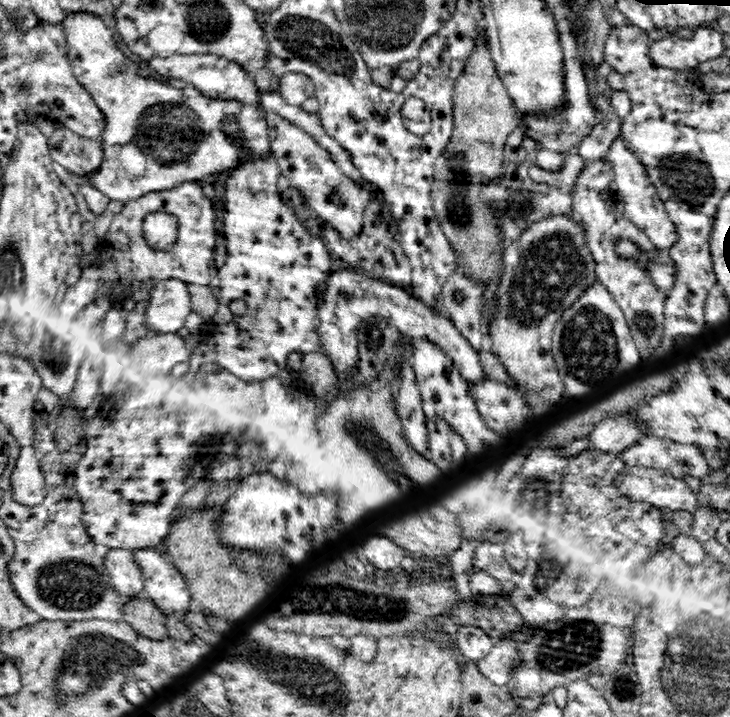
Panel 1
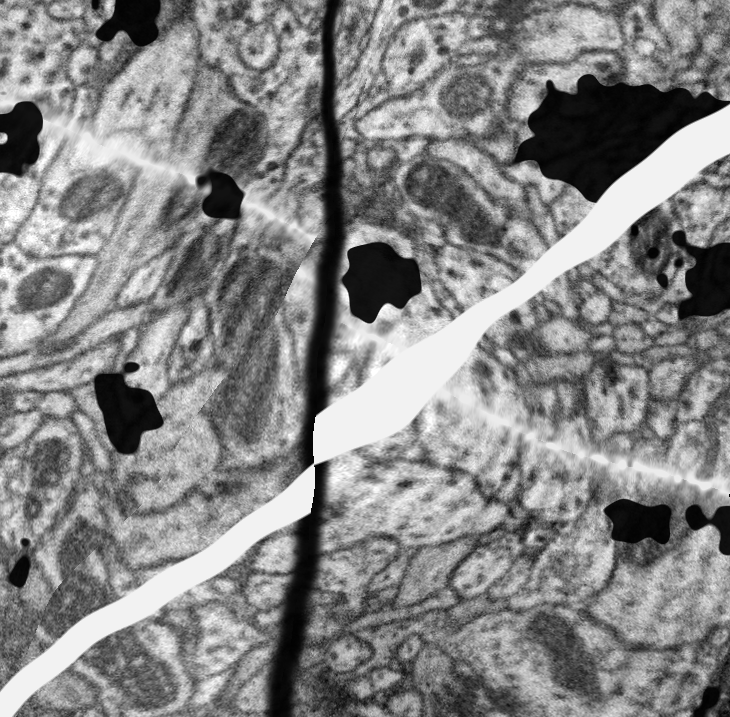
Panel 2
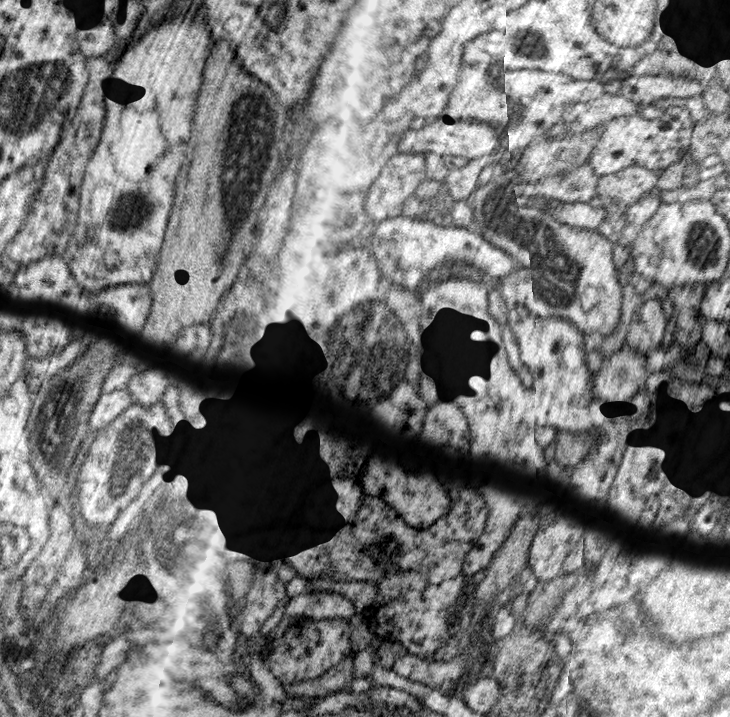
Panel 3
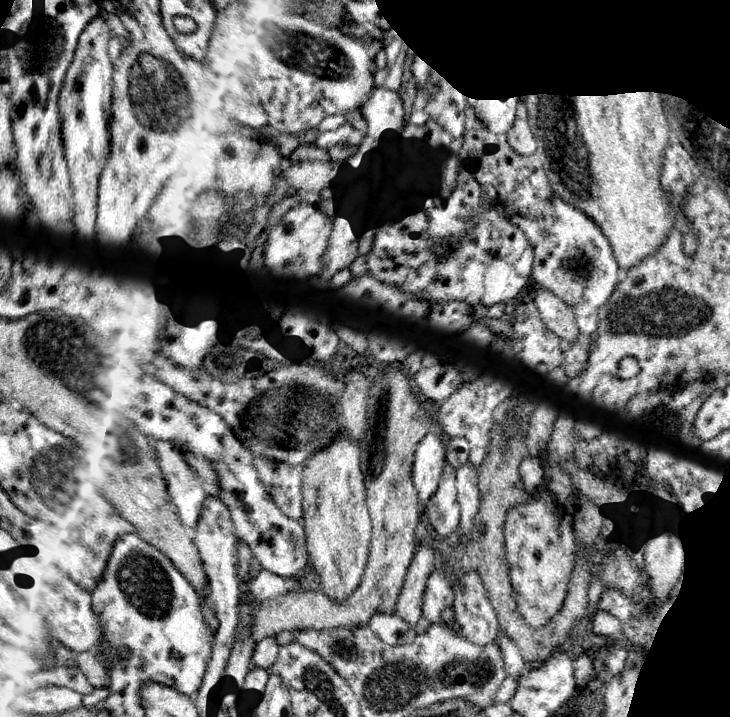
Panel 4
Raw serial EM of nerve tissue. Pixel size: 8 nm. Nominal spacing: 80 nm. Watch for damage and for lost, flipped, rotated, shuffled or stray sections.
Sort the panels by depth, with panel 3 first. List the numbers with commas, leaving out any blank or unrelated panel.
3, 2, 4, 1

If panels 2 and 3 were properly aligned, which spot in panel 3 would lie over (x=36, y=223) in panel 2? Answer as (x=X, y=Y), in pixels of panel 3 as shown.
(x=84, y=238)

